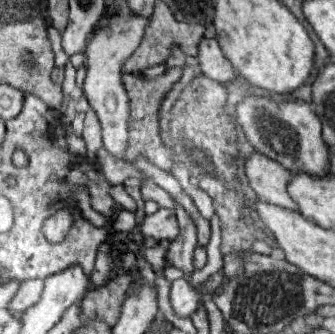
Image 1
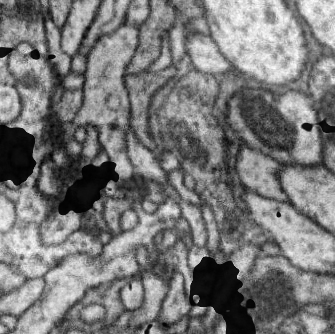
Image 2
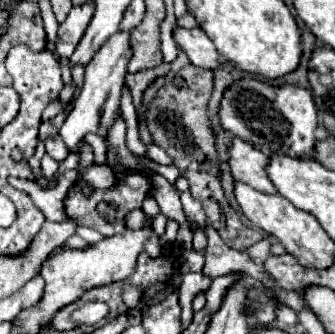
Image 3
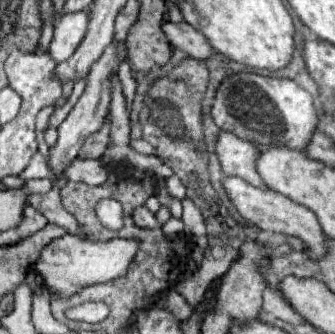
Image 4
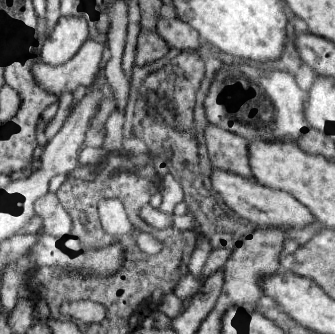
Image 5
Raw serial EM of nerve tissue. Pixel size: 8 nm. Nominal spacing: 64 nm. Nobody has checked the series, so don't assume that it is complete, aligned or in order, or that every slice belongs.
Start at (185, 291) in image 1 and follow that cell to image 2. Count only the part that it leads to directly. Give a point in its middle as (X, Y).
(176, 307)

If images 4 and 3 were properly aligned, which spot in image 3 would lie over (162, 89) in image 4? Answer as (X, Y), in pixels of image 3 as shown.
(162, 89)

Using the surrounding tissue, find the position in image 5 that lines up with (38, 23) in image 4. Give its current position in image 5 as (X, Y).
(38, 23)

